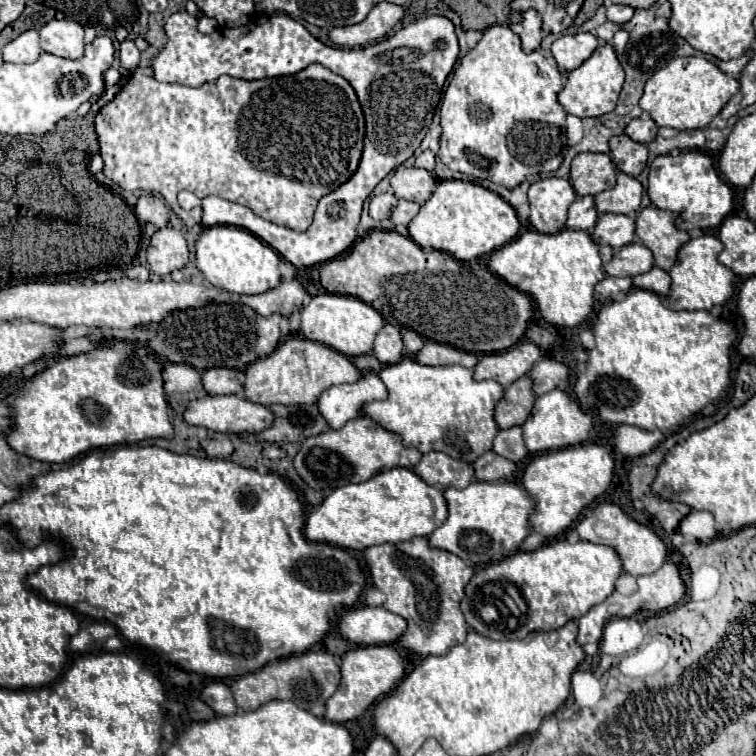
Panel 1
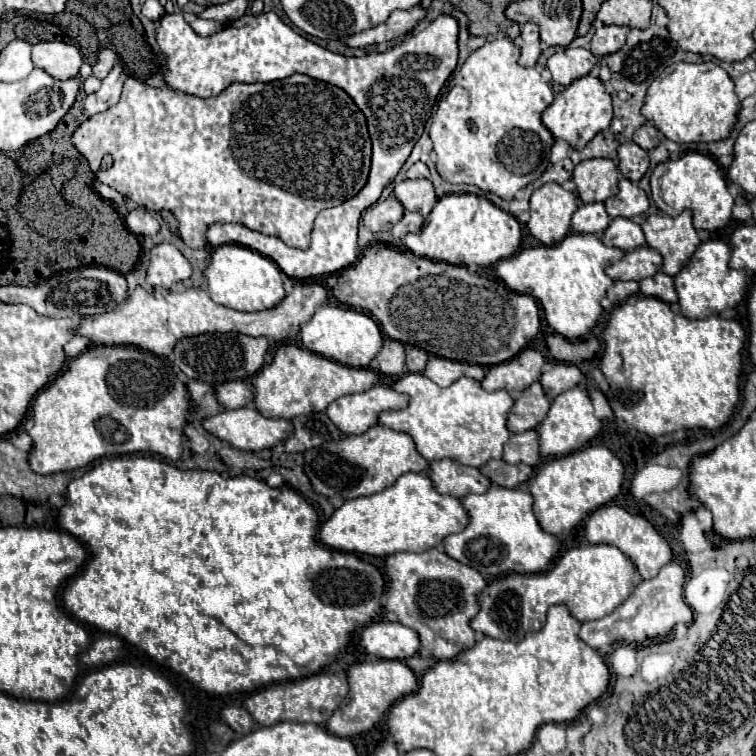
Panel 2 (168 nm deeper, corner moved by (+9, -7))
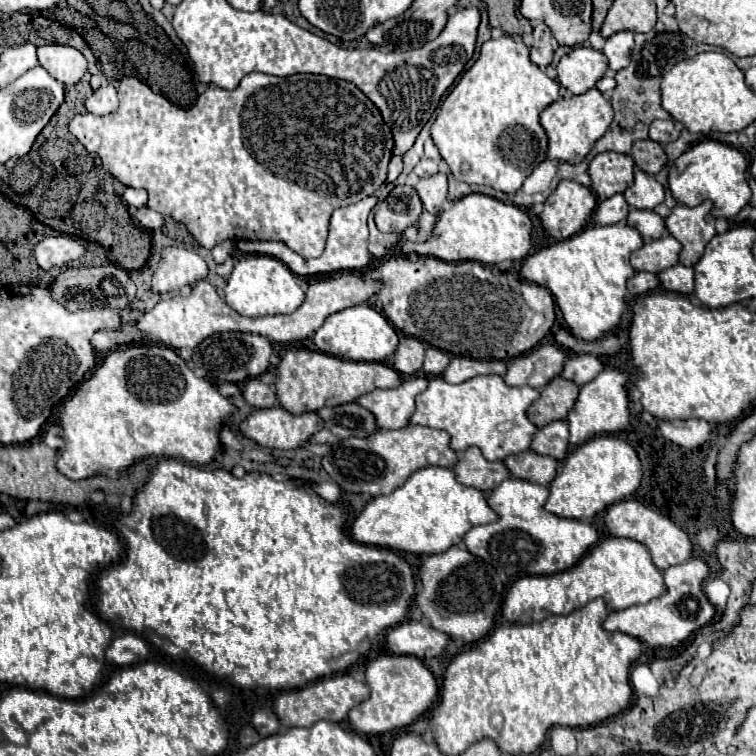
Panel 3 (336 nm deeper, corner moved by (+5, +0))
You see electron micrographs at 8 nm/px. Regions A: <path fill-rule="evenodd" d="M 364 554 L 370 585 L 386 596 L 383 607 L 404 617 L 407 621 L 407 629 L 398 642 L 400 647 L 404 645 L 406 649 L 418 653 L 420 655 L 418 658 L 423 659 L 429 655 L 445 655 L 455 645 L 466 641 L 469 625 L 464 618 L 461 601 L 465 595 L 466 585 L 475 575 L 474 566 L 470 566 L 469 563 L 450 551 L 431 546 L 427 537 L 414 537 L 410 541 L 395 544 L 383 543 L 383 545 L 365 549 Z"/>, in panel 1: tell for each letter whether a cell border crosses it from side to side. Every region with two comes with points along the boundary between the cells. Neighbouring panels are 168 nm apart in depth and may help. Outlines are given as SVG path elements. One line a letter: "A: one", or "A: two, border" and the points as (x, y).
A: one

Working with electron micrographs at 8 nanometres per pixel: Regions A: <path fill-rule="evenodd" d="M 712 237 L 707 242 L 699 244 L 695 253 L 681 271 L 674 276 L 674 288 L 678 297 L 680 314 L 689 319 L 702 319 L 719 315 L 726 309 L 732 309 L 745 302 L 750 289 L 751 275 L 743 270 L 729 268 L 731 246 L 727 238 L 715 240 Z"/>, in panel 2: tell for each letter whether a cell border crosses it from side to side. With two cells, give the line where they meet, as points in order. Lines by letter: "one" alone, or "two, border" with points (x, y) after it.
A: one

